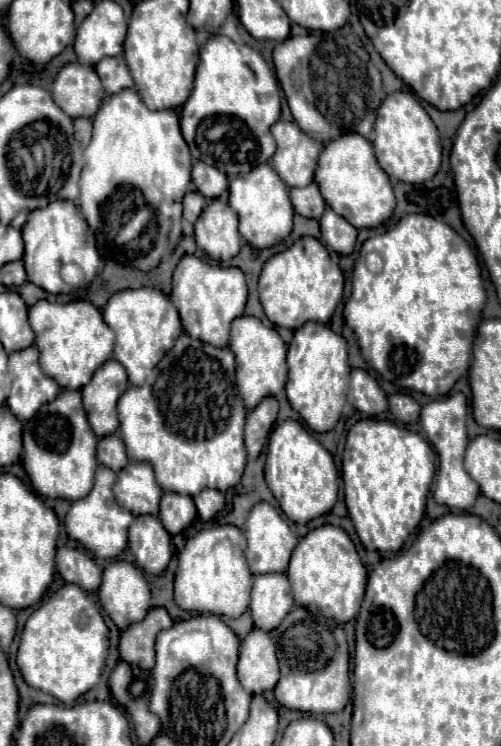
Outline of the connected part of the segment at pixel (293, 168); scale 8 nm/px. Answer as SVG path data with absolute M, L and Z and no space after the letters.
M279 120L273 124L271 134L277 142L277 152L271 160L273 170L289 188L311 184L317 166L319 144L305 136L295 122Z

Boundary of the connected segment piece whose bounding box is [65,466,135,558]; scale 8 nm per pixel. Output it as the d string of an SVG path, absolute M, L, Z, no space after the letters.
M99 466L95 474L95 484L89 496L75 500L65 516L65 530L69 538L83 544L95 558L115 558L119 556L127 546L127 530L131 522L135 520L133 514L125 512L123 508L117 508L117 502L113 500L113 484L117 474L111 468Z

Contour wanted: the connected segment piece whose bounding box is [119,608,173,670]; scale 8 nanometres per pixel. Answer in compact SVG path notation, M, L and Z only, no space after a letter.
M151 608L145 620L131 624L125 632L121 632L119 654L121 660L139 666L141 670L151 670L155 660L155 638L161 630L171 628L173 618L165 608Z

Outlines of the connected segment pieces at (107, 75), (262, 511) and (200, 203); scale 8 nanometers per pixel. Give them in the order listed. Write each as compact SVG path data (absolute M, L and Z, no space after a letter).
M123 56L101 60L101 64L95 66L95 72L99 74L107 94L117 94L125 88L133 88L133 78L129 74L129 68L127 68Z
M259 502L253 506L247 524L245 524L245 538L247 538L247 562L251 574L261 572L285 572L291 552L297 546L297 536L291 532L285 518L279 514L277 508L273 508L269 502Z
M187 192L187 196L183 198L183 218L193 224L205 206L207 206L205 196L201 196L199 192Z

